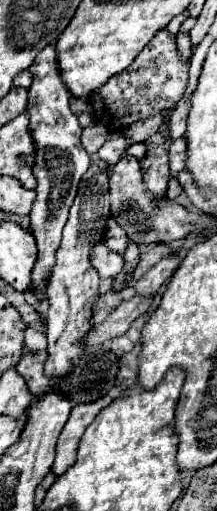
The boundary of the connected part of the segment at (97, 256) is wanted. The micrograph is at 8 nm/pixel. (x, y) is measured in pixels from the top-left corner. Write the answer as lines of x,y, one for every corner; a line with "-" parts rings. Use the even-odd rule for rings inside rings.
102,243
94,245
90,257
92,257
92,265
100,273
100,277
114,277
124,267
124,255
116,253
116,251
110,251

